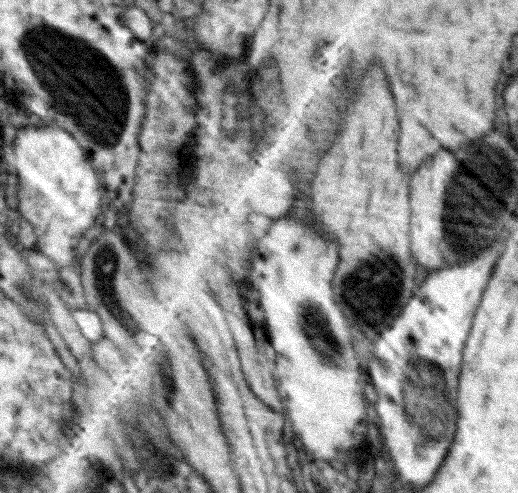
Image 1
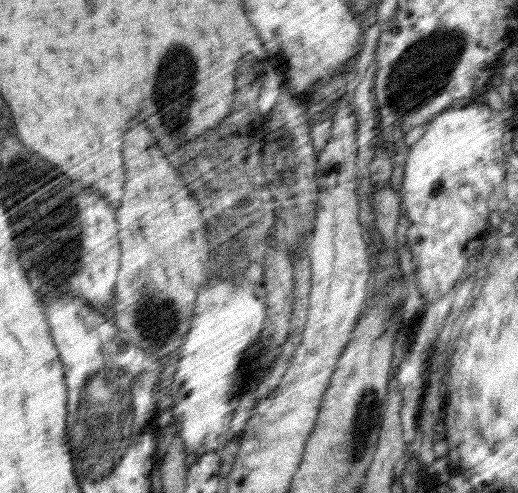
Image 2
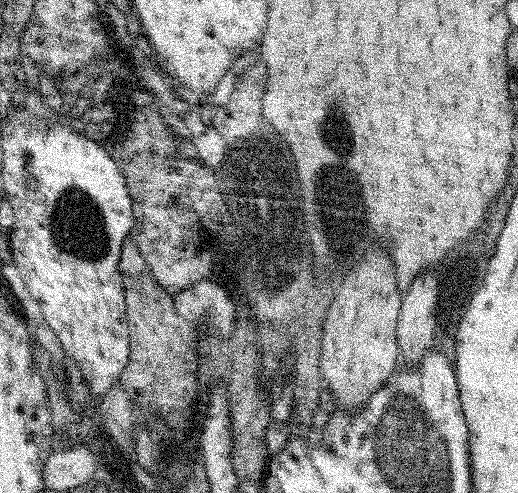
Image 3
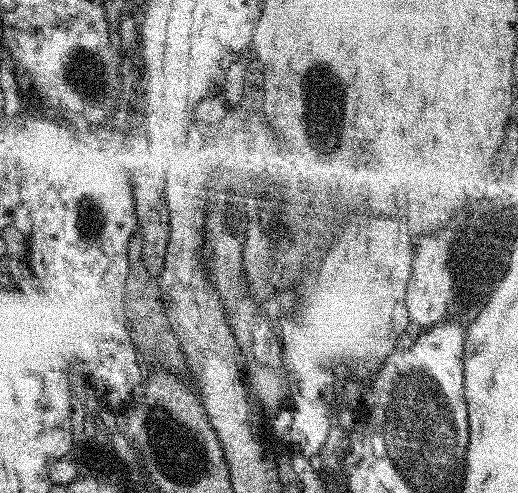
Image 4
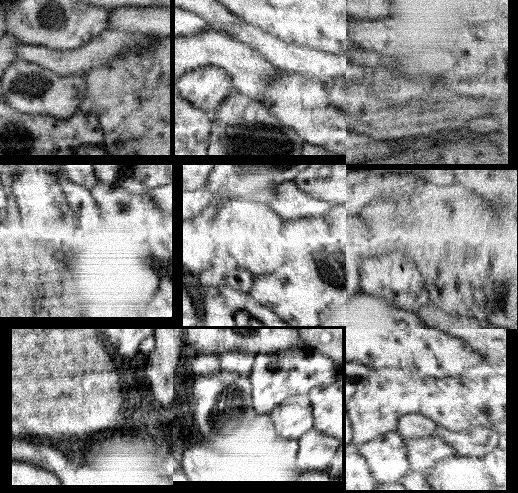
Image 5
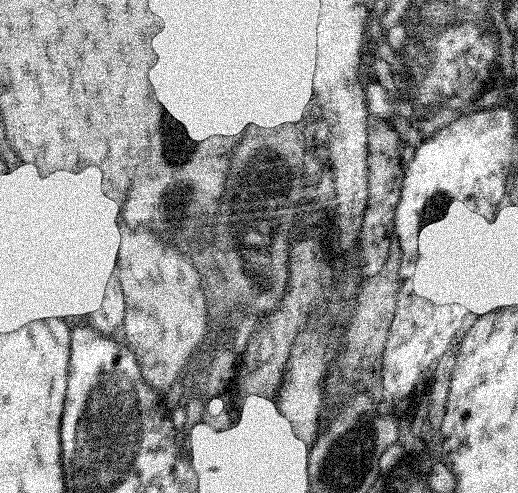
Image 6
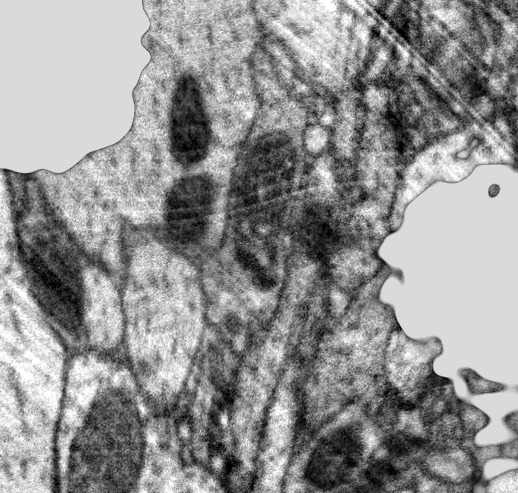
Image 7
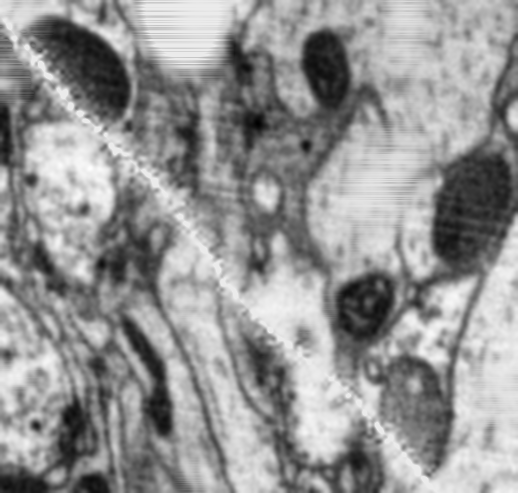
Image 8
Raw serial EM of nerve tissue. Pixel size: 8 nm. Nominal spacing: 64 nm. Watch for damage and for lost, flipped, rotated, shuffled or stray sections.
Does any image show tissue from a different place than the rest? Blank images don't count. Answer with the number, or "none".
5

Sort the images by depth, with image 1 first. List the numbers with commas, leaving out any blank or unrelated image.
1, 8, 2, 4, 6, 7, 3

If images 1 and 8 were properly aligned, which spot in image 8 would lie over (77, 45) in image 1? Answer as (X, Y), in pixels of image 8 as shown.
(79, 33)

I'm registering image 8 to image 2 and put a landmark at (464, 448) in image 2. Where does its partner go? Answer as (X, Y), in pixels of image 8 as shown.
(54, 439)

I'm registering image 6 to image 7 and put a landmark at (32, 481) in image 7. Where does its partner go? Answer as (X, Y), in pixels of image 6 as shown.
(35, 475)

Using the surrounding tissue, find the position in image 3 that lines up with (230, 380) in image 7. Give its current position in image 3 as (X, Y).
(282, 380)

